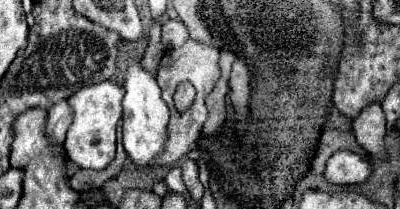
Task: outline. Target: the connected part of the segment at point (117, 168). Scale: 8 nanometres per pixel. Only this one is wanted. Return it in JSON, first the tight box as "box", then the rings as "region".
{"box":[69,138,127,192],"region":[[[119,138],[119,144],[117,144],[117,156],[115,156],[115,160],[111,162],[111,166],[105,168],[105,170],[79,170],[79,172],[75,172],[75,174],[69,178],[71,188],[77,190],[77,192],[101,188],[107,180],[115,178],[115,176],[121,172],[123,164],[125,164],[125,158],[127,158],[127,152],[123,150],[121,138]]]}

